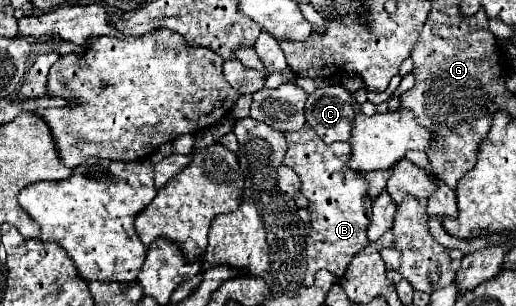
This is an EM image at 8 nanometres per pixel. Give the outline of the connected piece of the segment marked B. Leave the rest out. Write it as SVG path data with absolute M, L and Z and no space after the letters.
M304 127L302 131L296 133L286 133L286 141L288 141L288 151L284 157L284 165L292 167L296 171L296 175L300 177L300 193L308 199L308 213L310 213L310 235L308 235L308 247L306 247L306 261L308 261L308 271L306 271L306 281L304 285L312 285L314 283L314 275L320 269L330 271L332 275L336 275L336 279L342 279L350 261L370 243L368 241L368 225L372 221L372 201L368 197L368 183L364 179L362 173L354 171L348 167L350 161L350 143L332 143L326 145L312 127Z

